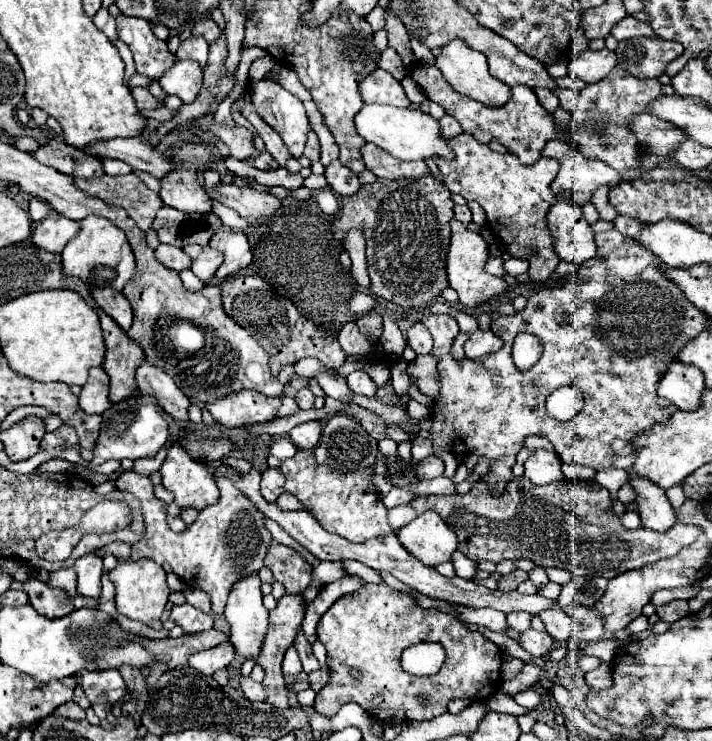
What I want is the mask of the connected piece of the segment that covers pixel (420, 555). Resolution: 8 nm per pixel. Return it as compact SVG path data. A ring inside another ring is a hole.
M433 510L423 512L413 522L403 526L397 536L403 548L407 548L411 556L421 560L421 564L429 568L451 562L451 556L457 548L455 532Z

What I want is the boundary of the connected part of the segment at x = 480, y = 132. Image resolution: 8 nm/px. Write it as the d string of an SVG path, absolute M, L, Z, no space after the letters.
M421 64L421 66L413 68L411 76L429 100L441 104L447 114L457 118L457 122L463 126L463 132L471 132L483 144L489 144L493 138L499 140L503 146L509 148L509 152L513 152L521 160L521 164L535 164L541 158L541 150L543 150L543 144L547 144L547 140L563 140L563 134L559 134L553 114L549 114L539 104L535 92L527 86L513 88L511 100L505 106L487 108L481 102L475 102L469 96L455 92L455 88L451 88L451 84L447 84L447 80L443 78L443 74L439 72L437 66Z

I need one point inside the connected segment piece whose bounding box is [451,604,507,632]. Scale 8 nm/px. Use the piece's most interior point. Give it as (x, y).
(489, 617)

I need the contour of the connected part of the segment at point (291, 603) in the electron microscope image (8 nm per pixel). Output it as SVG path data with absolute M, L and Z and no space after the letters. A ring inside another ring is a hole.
M285 594L277 608L271 610L269 614L269 630L267 630L267 636L265 636L265 642L263 642L263 648L257 656L257 664L263 666L265 670L265 682L263 682L263 688L267 692L267 702L275 708L287 708L289 702L287 702L287 688L285 688L285 682L283 682L283 672L281 672L281 662L283 662L283 654L289 646L293 646L299 630L301 630L301 622L303 622L303 616L305 616L305 600L301 594Z

